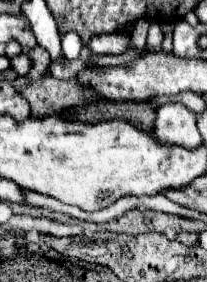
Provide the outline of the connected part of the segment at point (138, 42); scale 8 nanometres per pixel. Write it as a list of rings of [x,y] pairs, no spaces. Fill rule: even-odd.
[[[139,20],[133,30],[131,30],[131,48],[143,50],[147,46],[147,30],[149,30],[149,22],[147,20]]]

